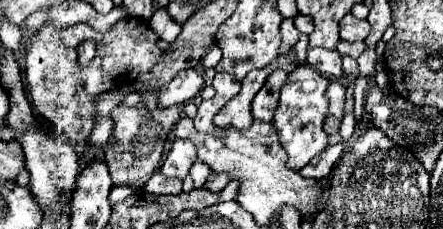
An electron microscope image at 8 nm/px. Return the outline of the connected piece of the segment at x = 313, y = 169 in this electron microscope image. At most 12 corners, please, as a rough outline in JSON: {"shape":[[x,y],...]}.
{"shape":[[345,145],[327,147],[299,171],[303,177],[323,179],[331,173]]}

